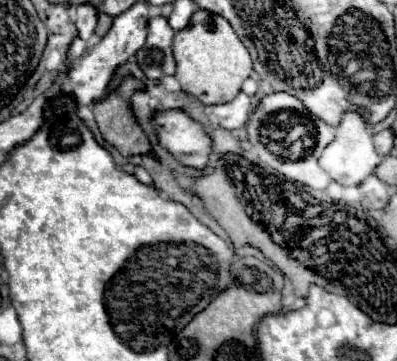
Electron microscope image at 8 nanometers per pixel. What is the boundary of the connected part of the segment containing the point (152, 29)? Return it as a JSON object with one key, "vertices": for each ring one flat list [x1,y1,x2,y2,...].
{"vertices":[[155,16,149,20,149,34,143,48,135,54,137,64,149,80,161,80,175,74,175,60,171,52,175,30,169,26,167,18]]}

